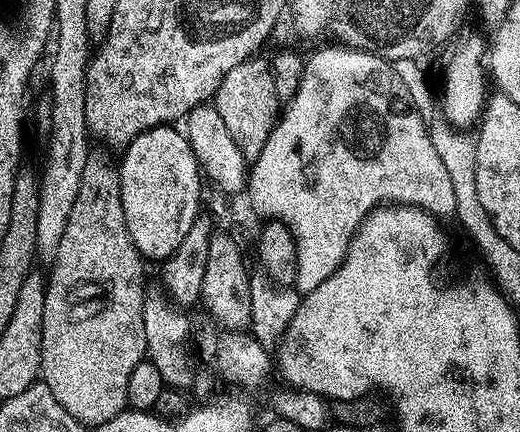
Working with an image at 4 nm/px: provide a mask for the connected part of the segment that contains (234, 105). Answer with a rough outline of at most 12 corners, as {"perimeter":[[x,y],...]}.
{"perimeter":[[261,57],[220,81],[212,106],[248,161],[280,118],[273,71]]}

